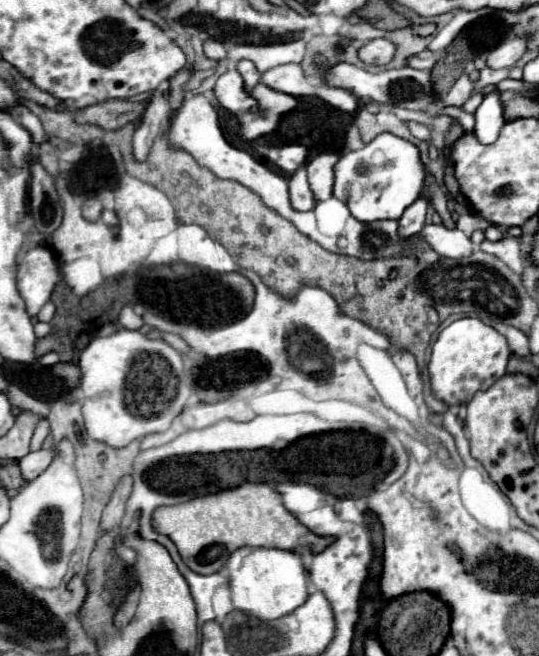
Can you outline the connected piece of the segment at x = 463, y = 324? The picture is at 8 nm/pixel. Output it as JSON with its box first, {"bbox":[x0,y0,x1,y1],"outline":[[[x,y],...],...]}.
{"bbox":[428,317,510,405],"outline":[[[464,317],[450,323],[440,331],[436,343],[432,345],[432,355],[428,363],[428,377],[432,395],[446,405],[466,405],[470,399],[494,385],[504,373],[510,357],[508,341],[490,325],[484,325],[480,319]]]}

